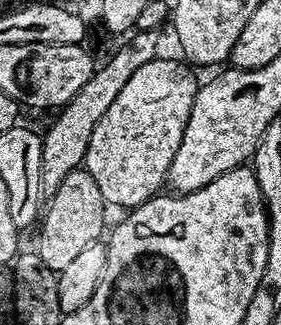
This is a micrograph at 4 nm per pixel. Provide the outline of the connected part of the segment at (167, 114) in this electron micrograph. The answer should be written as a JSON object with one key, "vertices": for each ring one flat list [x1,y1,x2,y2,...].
{"vertices":[[158,56,137,69,91,132,83,169,91,172,110,207,142,206,166,185,199,85,194,67,177,58]]}

